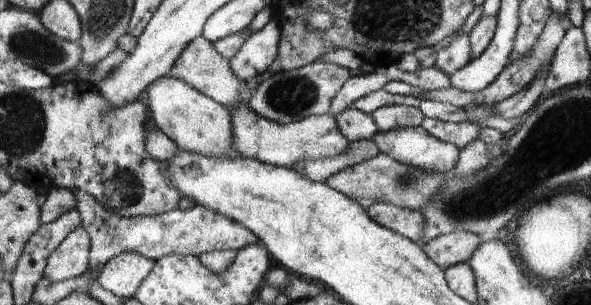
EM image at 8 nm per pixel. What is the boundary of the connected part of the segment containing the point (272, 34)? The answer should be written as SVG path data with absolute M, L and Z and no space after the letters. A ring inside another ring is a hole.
M274 18L272 22L244 41L240 52L231 60L231 66L242 81L250 81L256 76L267 75L268 68L278 56L282 38L281 24Z

